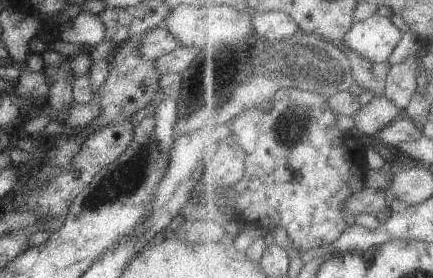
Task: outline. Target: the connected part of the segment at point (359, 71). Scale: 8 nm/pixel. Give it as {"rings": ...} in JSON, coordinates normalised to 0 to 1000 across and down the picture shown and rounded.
{"rings":[[[815,191],[822,291],[841,324],[864,331],[864,349],[889,345],[896,335],[896,284],[908,234],[898,223],[871,227]]]}

